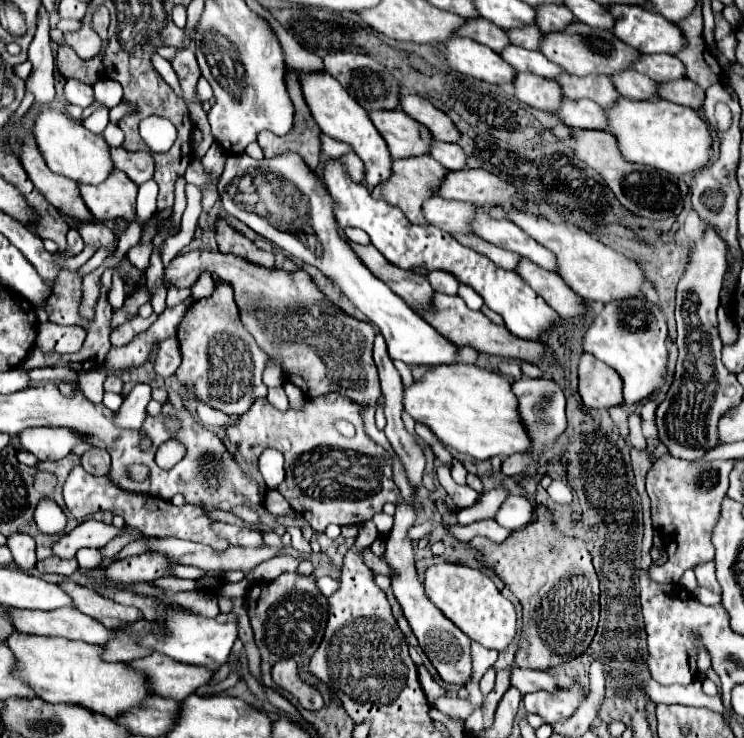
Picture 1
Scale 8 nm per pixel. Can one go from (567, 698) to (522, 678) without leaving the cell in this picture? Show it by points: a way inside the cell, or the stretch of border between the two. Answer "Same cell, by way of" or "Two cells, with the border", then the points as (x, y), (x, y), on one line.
Two cells, with the border (523, 696), (541, 690), (556, 692), (559, 691), (563, 686)

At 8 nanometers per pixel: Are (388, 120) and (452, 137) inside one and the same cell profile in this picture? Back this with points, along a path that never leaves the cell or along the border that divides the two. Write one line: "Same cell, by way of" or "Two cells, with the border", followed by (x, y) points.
Two cells, with the border (400, 107), (406, 115), (409, 115), (414, 121), (418, 121), (420, 125), (426, 127), (433, 138)

